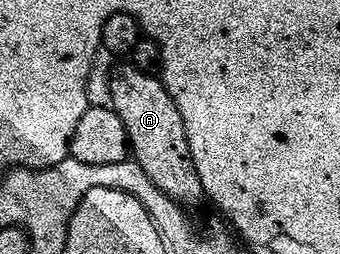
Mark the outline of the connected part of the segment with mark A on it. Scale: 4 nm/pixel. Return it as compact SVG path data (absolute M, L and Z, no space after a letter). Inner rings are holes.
M131 61L117 63L120 64L108 75L108 95L112 98L112 111L126 129L131 158L142 165L142 173L146 173L158 189L166 192L181 207L193 209L205 194L198 169L194 169L190 157L190 145L178 107L155 74L138 69Z

